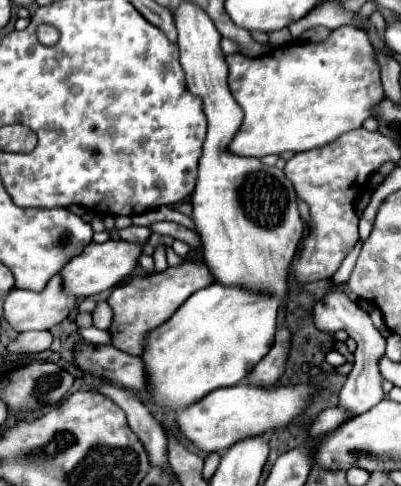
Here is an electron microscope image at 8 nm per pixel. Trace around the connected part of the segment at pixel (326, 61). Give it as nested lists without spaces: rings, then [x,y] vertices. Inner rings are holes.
[[[342,26],[334,30],[322,42],[290,42],[260,58],[230,54],[226,56],[226,64],[230,70],[230,92],[244,110],[244,122],[234,140],[228,144],[228,152],[236,156],[262,158],[268,154],[306,152],[310,148],[320,148],[336,140],[342,132],[360,128],[362,122],[372,116],[372,106],[384,98],[380,70],[374,62],[374,50],[368,34],[352,26]]]

